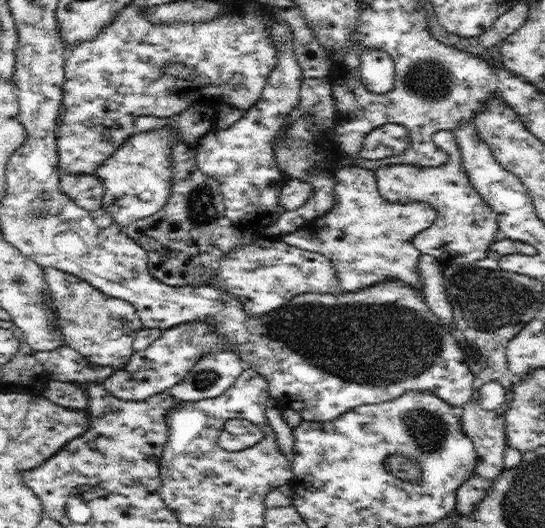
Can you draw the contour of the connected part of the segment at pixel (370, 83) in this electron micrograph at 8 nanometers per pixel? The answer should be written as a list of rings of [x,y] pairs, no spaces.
[[[364,48],[360,52],[362,84],[374,94],[386,94],[394,84],[394,62],[386,50]]]

